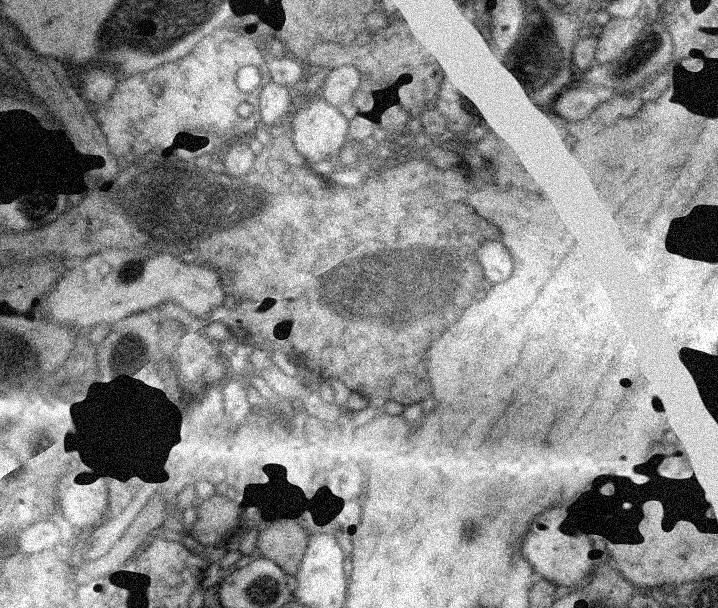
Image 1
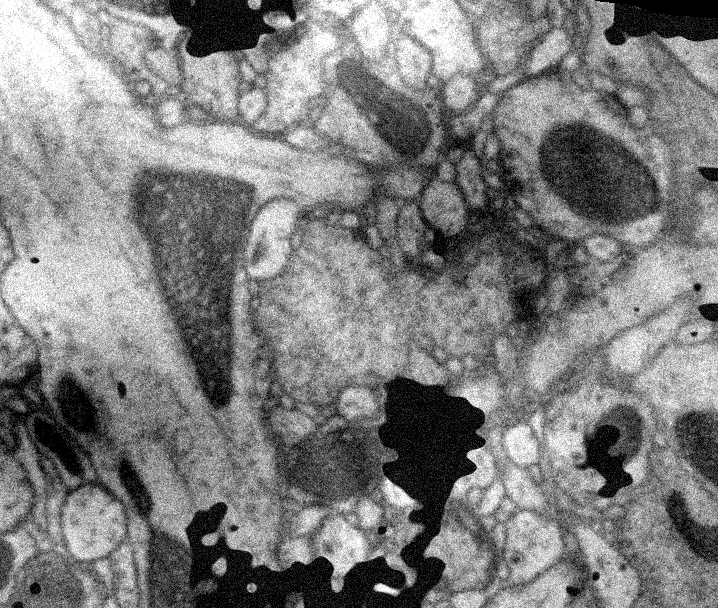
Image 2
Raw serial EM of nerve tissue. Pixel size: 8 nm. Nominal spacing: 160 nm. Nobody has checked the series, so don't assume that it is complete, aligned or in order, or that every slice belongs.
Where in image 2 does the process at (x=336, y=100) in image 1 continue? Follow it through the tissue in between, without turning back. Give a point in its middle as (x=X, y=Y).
(x=458, y=94)

